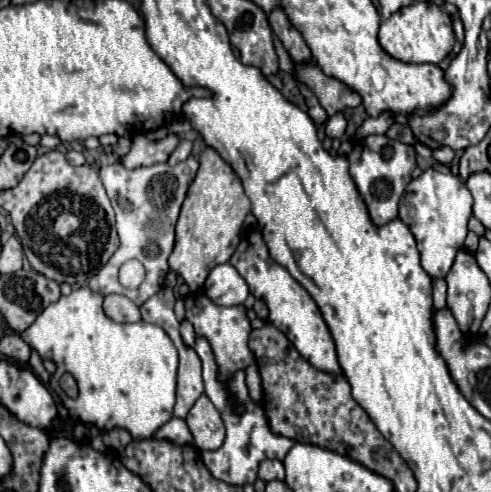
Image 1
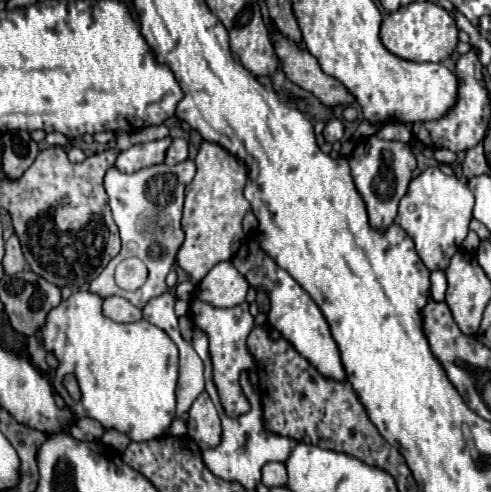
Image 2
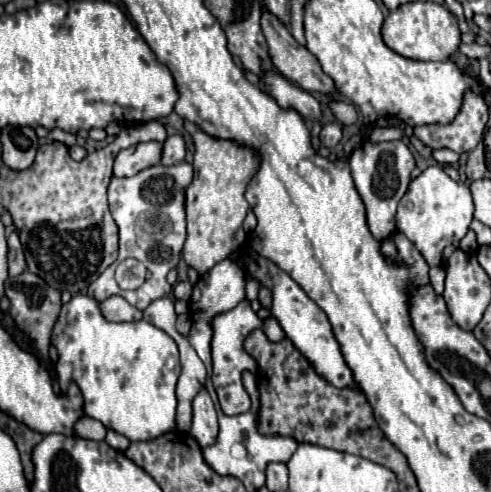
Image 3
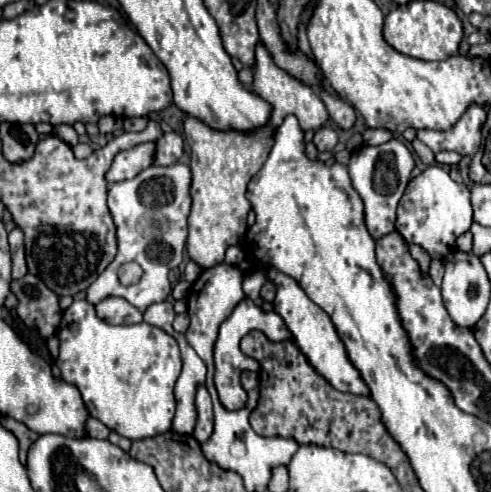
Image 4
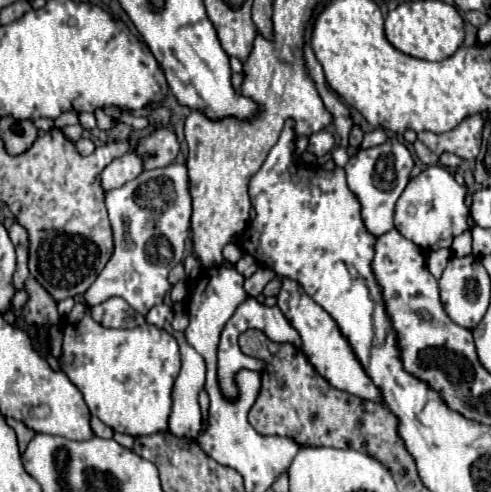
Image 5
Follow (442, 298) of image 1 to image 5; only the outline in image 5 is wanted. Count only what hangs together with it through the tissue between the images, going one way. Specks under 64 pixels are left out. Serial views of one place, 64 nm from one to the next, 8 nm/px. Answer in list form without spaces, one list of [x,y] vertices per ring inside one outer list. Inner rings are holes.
[[[440,248],[440,250],[436,250],[436,252],[428,252],[428,270],[430,270],[436,278],[440,278],[442,270],[446,268],[448,258],[450,258],[450,250],[446,250],[446,248]]]

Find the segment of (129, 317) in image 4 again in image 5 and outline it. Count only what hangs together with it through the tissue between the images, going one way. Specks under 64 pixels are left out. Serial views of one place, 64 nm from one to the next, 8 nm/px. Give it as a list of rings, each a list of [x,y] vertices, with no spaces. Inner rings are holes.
[[[108,298],[106,302],[90,308],[92,318],[106,328],[136,328],[144,324],[144,316],[138,314],[126,300]]]

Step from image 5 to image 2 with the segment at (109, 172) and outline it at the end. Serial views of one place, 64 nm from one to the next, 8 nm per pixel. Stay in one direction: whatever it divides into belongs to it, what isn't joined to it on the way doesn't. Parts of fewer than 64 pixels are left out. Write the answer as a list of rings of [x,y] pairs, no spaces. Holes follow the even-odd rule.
[[[168,136],[164,140],[154,140],[154,142],[146,142],[146,144],[134,144],[132,148],[118,154],[116,168],[120,172],[132,174],[132,172],[136,172],[140,168],[162,164],[170,142],[172,142],[172,138]]]

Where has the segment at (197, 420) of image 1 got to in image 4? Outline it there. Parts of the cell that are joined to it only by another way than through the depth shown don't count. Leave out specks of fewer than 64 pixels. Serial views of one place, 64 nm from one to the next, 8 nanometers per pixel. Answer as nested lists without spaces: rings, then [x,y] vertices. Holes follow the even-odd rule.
[[[206,386],[198,388],[196,408],[198,408],[198,424],[196,424],[196,430],[194,430],[194,438],[198,442],[206,442],[210,438],[210,434],[212,434],[212,428],[214,428],[212,402],[210,402],[210,394],[208,394]]]

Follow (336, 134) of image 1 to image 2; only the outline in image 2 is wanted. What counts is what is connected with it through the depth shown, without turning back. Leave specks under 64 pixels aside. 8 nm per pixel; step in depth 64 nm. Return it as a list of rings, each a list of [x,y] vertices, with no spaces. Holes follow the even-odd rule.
[[[334,118],[334,120],[330,120],[330,122],[326,124],[326,128],[324,128],[324,140],[330,142],[330,144],[334,144],[336,140],[340,140],[342,134],[344,134],[342,120],[336,120],[336,118]]]

